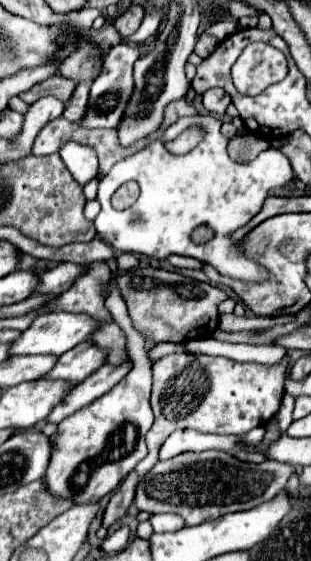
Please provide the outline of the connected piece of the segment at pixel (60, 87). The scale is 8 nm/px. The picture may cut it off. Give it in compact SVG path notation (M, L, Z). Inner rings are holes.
M51 76L51 78L47 78L45 82L33 86L29 92L19 94L19 98L25 100L27 104L33 104L40 98L53 94L53 96L57 96L59 100L63 100L65 104L69 104L69 100L71 100L75 88L77 88L77 82L67 80L67 78L63 78L63 76Z

